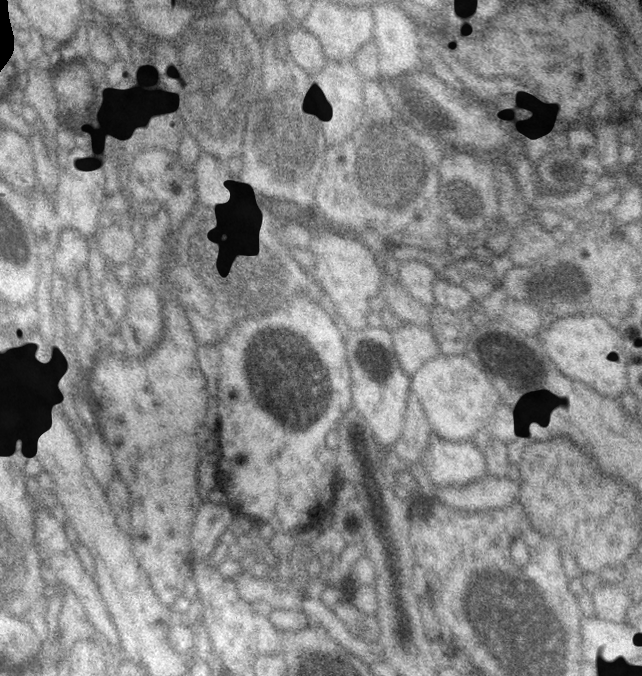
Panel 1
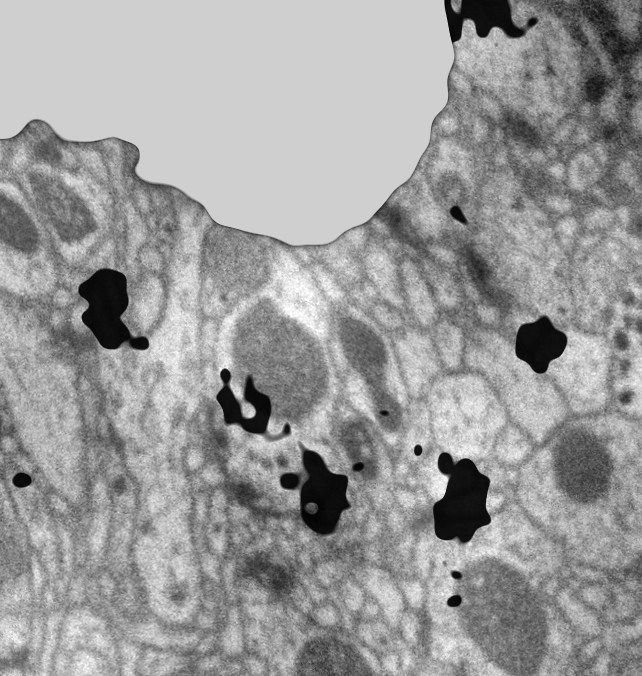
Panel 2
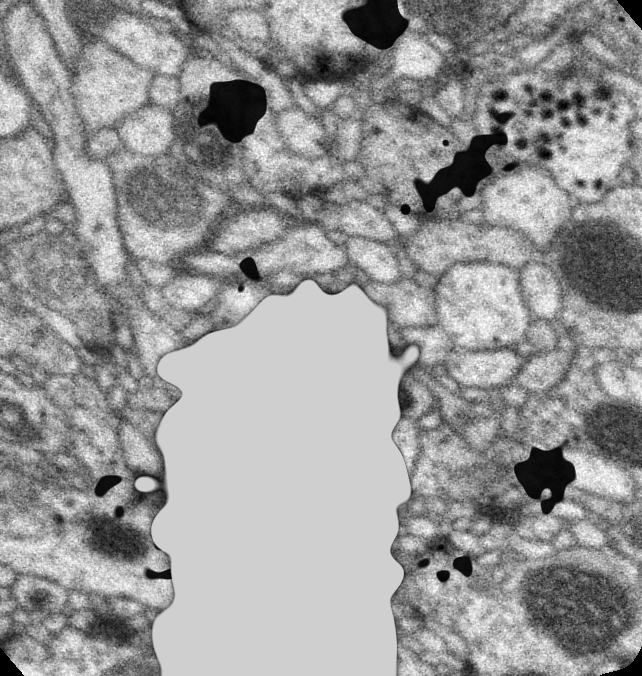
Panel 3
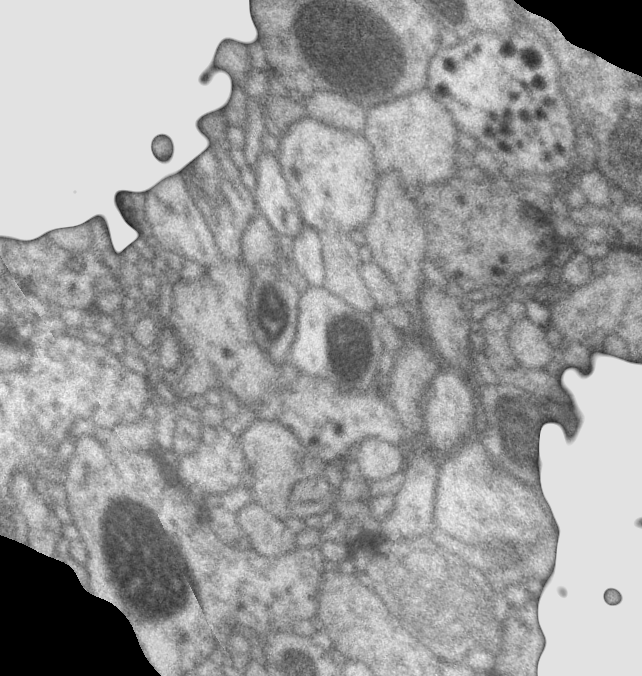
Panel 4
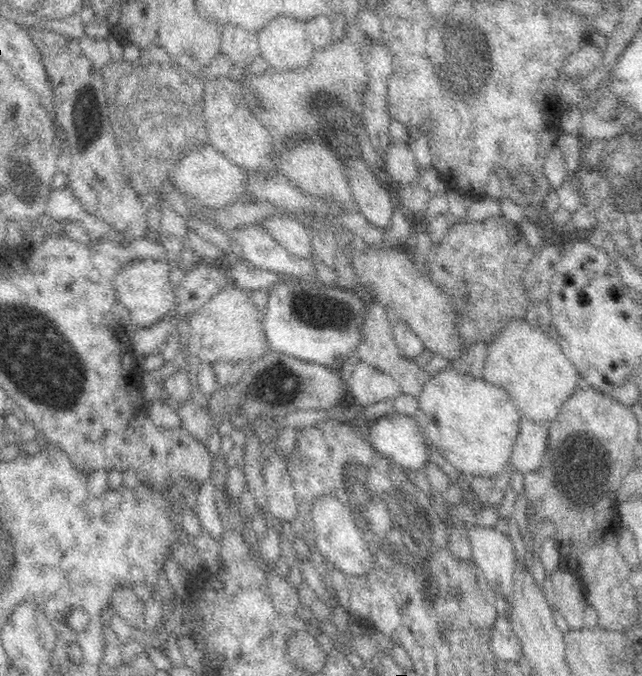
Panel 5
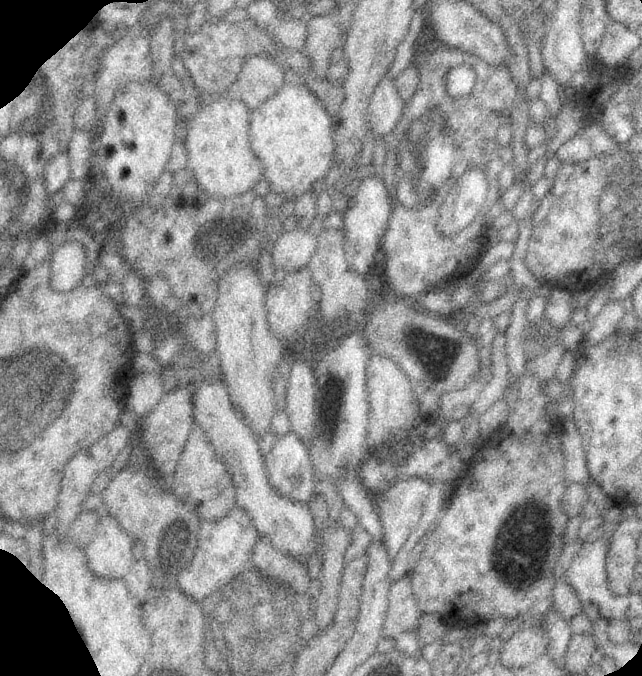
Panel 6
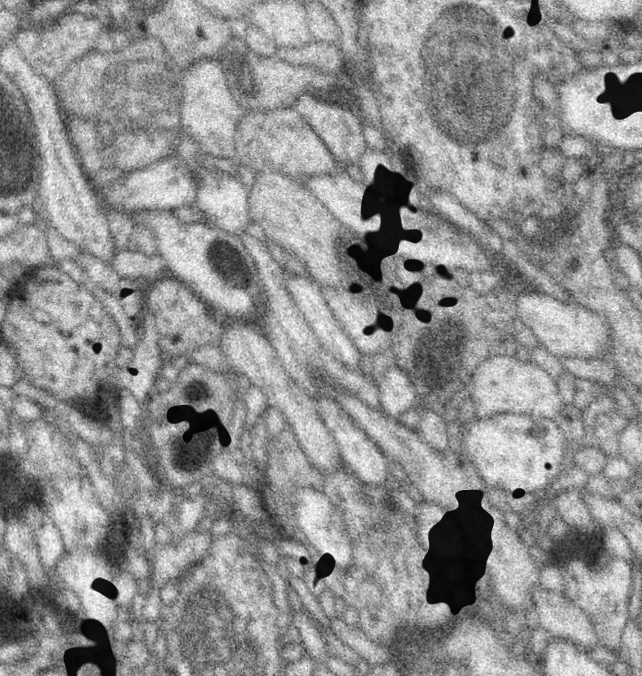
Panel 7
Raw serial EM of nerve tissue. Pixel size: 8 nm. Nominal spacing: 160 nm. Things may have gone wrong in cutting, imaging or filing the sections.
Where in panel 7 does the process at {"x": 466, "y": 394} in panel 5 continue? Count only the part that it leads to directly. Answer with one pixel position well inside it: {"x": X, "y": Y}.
{"x": 502, "y": 447}

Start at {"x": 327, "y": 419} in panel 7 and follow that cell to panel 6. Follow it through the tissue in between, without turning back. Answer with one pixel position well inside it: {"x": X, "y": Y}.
{"x": 365, "y": 221}

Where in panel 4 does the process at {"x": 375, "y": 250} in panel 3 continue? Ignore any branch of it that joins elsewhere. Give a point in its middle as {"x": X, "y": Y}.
{"x": 383, "y": 291}

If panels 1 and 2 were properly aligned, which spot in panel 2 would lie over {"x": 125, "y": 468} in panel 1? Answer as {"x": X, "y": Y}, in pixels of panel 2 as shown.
{"x": 123, "y": 458}

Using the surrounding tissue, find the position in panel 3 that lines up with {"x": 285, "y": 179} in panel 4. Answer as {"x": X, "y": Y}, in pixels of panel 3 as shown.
{"x": 488, "y": 356}

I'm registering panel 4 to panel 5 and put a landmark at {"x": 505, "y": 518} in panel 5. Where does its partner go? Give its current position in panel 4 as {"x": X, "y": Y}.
{"x": 256, "y": 73}

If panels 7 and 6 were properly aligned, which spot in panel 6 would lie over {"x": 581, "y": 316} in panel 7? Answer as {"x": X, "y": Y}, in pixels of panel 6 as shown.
{"x": 128, "y": 156}

